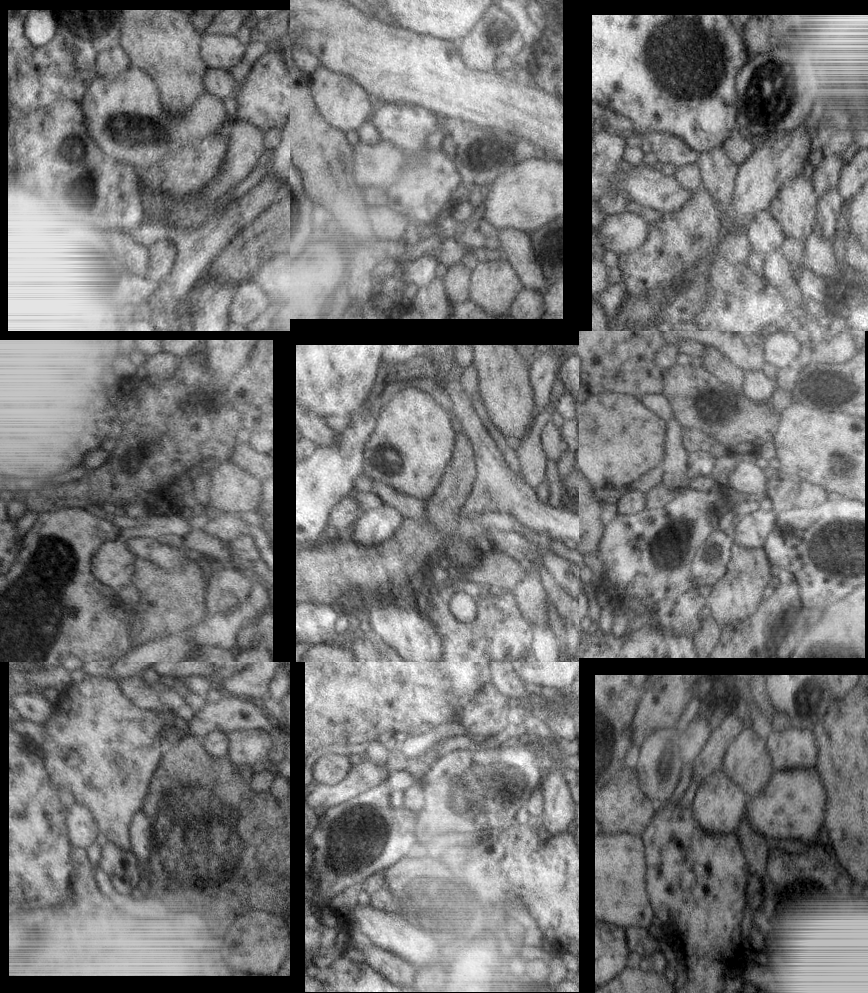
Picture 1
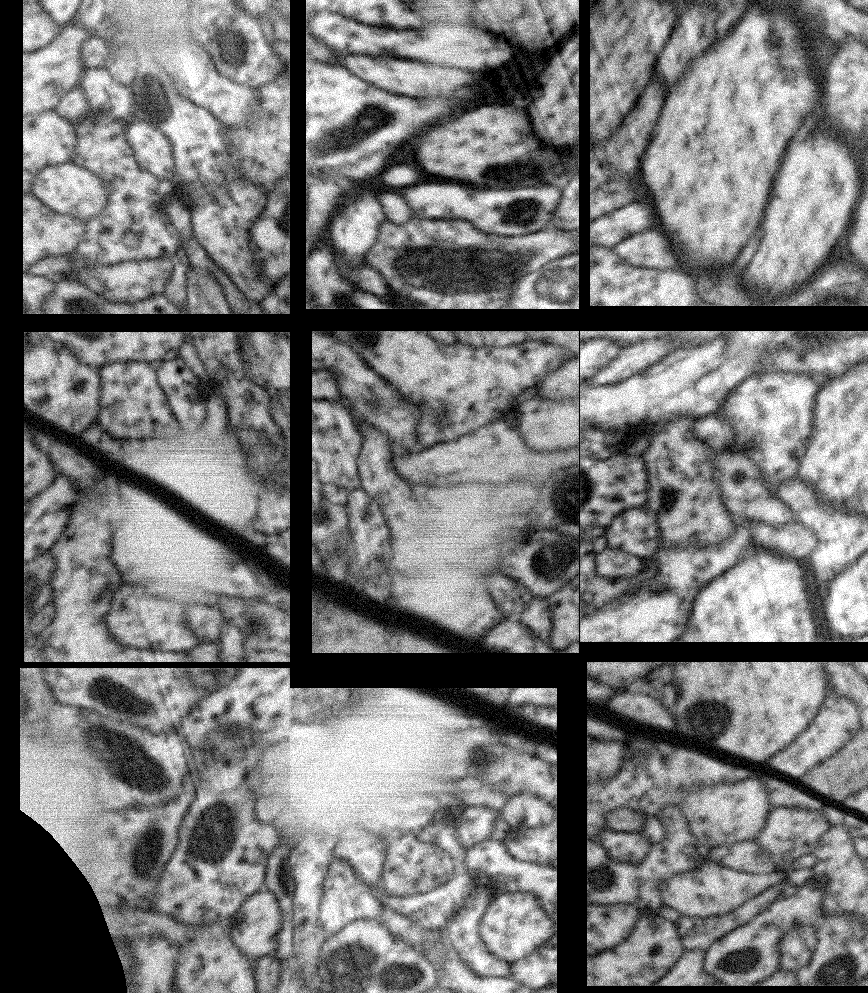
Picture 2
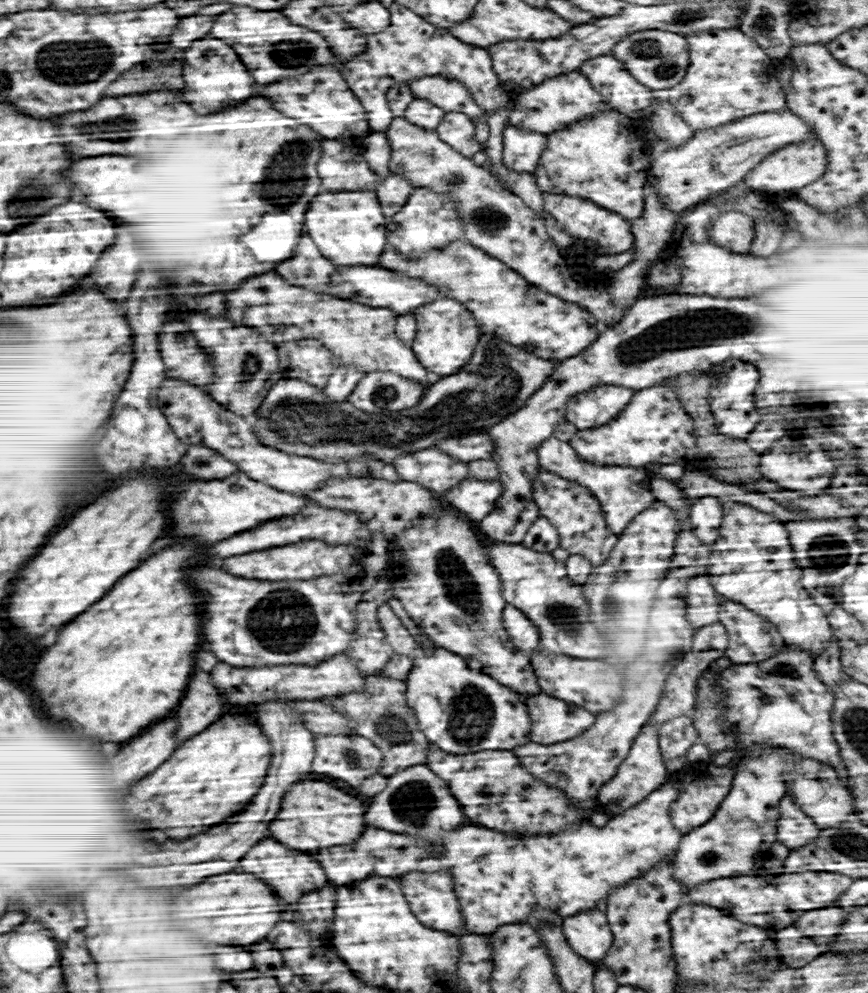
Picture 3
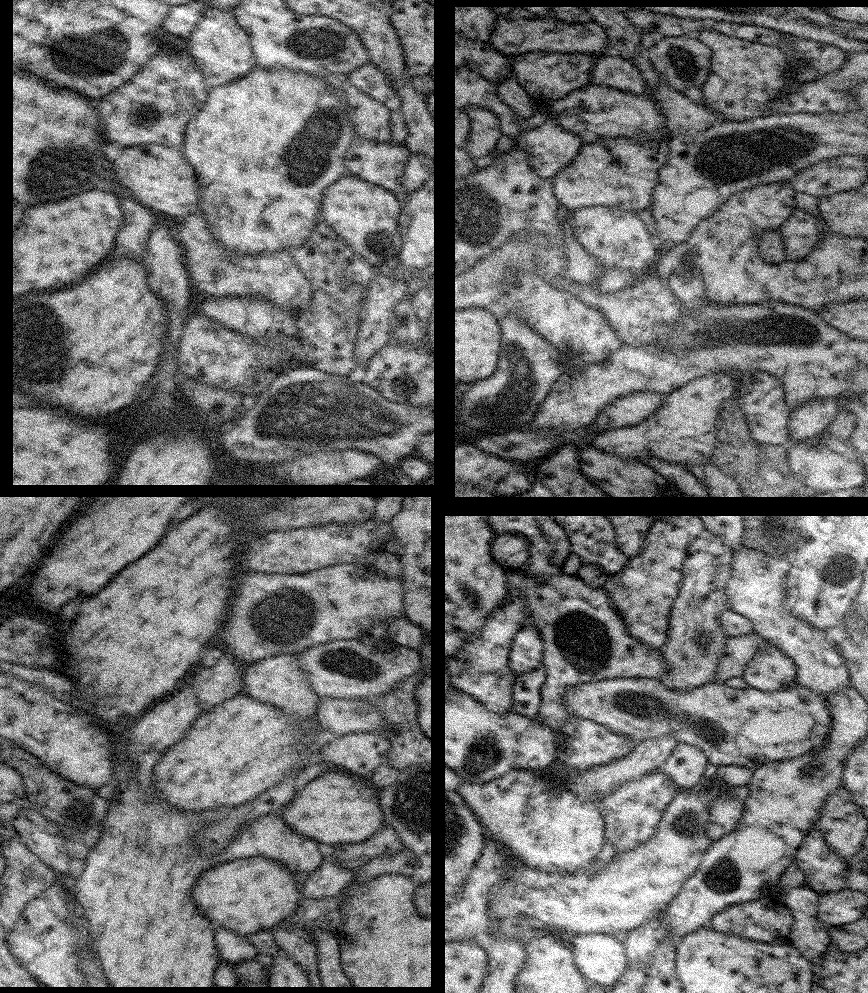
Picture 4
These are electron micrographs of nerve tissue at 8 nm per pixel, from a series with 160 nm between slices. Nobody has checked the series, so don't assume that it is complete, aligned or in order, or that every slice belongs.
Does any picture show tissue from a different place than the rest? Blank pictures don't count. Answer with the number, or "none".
1

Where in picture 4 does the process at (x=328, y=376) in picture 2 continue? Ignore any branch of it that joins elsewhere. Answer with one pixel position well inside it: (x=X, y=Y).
(x=733, y=727)

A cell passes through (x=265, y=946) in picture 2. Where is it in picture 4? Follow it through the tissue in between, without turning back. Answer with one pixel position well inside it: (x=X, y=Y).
(x=843, y=174)

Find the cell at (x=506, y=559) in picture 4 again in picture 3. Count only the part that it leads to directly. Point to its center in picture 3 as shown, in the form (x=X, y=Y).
(x=662, y=336)

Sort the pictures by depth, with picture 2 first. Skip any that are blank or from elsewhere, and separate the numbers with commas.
2, 3, 4

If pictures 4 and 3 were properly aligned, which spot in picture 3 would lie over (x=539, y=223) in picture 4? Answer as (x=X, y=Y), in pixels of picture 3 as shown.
(x=519, y=216)

